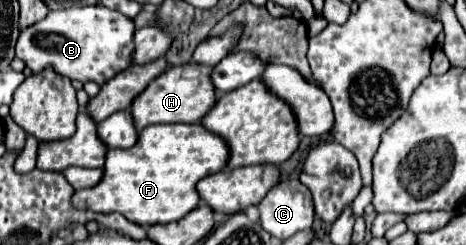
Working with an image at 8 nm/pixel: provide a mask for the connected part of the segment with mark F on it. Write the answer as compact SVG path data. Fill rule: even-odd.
M199 123L195 125L149 125L141 131L137 143L131 149L109 149L105 155L103 179L95 187L79 189L73 193L71 203L81 211L95 211L95 213L121 213L135 225L157 225L157 223L171 223L175 219L185 217L191 209L197 207L199 195L195 191L197 181L207 177L209 173L217 173L225 167L229 157L229 149L225 141L209 131L205 131Z

